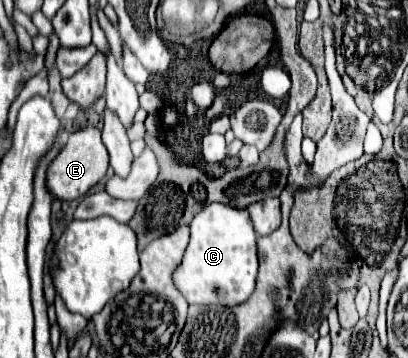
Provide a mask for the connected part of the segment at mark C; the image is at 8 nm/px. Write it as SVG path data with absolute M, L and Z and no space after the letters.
M209 204L201 210L191 222L191 240L185 250L181 264L173 272L175 288L185 296L189 304L223 304L235 306L247 300L255 290L255 276L257 276L257 248L255 248L255 230L251 228L251 220L247 210L227 208L227 204Z

